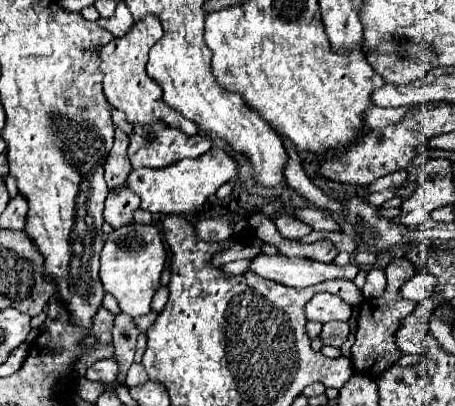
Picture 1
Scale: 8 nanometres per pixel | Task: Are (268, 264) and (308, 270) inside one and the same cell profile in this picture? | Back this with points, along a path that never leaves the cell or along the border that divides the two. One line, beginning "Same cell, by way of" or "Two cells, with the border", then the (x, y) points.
Same cell, by way of (288, 268)

